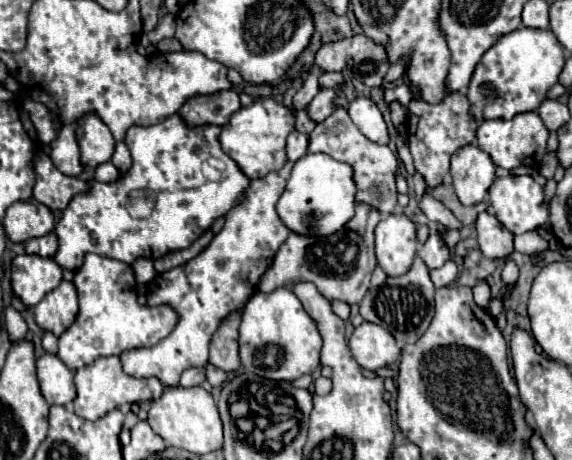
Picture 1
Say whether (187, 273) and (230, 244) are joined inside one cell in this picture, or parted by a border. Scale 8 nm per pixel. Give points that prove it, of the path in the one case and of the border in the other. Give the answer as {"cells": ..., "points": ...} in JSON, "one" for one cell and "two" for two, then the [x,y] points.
{"cells":"one","points":[[208,258]]}

